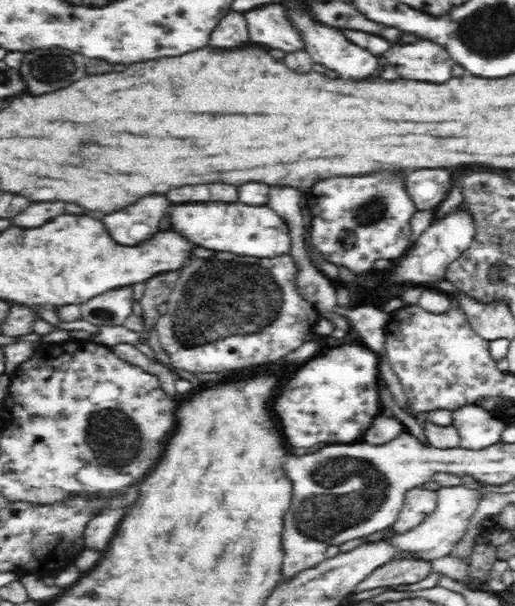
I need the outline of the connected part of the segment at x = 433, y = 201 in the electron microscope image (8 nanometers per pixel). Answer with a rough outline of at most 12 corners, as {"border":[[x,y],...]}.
{"border":[[447,170],[405,178],[415,210],[433,210],[451,188]]}

